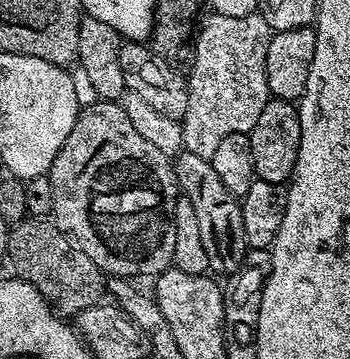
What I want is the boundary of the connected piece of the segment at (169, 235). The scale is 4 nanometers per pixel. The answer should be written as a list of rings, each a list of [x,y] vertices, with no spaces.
[[[99,99],[93,101],[91,105],[79,108],[76,123],[72,123],[72,131],[68,131],[68,139],[64,139],[64,147],[60,147],[48,176],[52,183],[53,224],[57,225],[61,233],[66,234],[73,241],[77,249],[84,251],[84,255],[88,255],[88,259],[92,259],[92,263],[96,263],[96,267],[102,270],[103,274],[109,275],[111,278],[138,279],[134,277],[150,277],[149,279],[154,279],[157,278],[159,273],[163,273],[165,269],[173,266],[174,252],[176,251],[174,201],[180,196],[178,180],[174,178],[174,167],[167,154],[162,153],[156,147],[152,147],[152,143],[148,143],[148,139],[142,138],[136,131],[136,127],[132,127],[124,107],[118,101]]]

